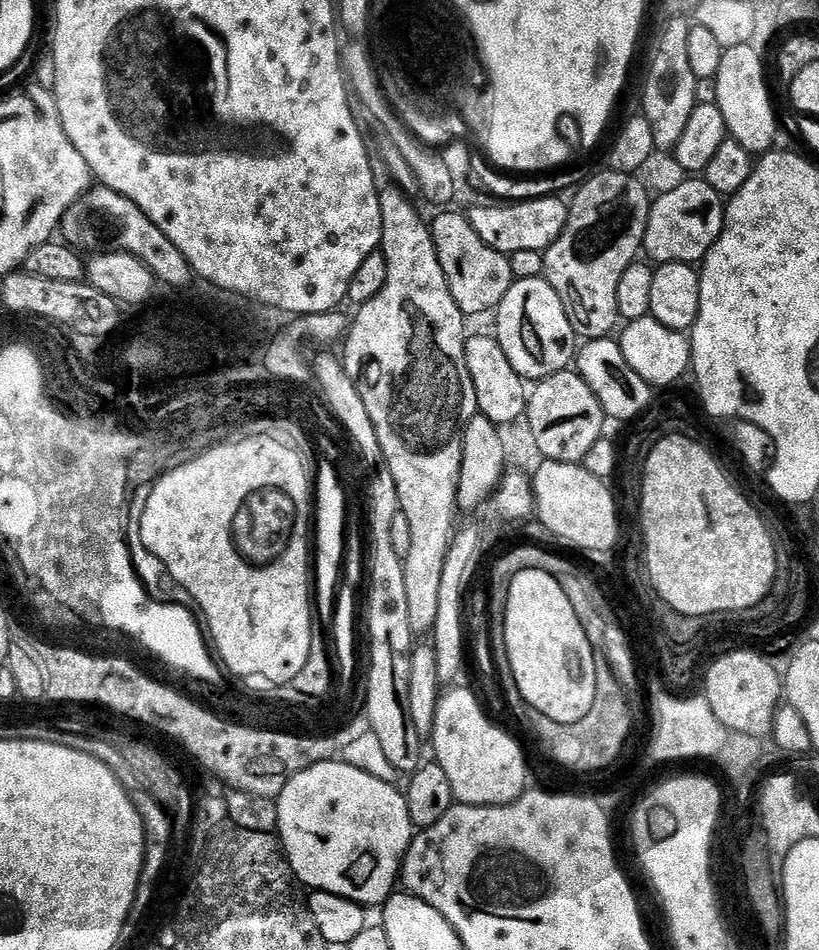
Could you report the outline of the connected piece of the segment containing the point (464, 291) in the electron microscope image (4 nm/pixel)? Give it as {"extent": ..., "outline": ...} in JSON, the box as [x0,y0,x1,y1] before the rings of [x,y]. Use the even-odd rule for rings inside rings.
{"extent":[430,210,514,317],"outline":[[[440,210],[430,220],[434,246],[438,254],[438,262],[442,266],[442,274],[446,274],[446,282],[450,286],[450,294],[454,302],[463,310],[465,317],[480,316],[483,312],[491,313],[500,307],[502,298],[514,283],[510,262],[505,253],[494,250],[494,246],[486,246],[482,238],[478,238],[474,226],[470,226],[467,215],[461,212]]]}

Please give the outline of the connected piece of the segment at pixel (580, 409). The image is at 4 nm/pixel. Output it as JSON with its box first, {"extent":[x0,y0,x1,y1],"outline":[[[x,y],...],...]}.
{"extent":[526,370,605,465],"outline":[[[575,370],[555,372],[539,381],[531,389],[526,415],[545,461],[583,465],[586,454],[590,454],[590,446],[594,446],[594,442],[605,435],[604,408],[598,402],[594,390],[586,386],[580,373]]]}

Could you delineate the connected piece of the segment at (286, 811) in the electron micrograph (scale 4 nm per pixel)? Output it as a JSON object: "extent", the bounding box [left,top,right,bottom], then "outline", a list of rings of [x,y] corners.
{"extent":[278,758,414,906],"outline":[[[336,758],[290,778],[278,797],[278,839],[297,881],[304,886],[309,884],[309,889],[329,892],[361,906],[383,905],[397,887],[404,855],[414,835],[408,801],[398,789],[396,784],[378,782],[378,778],[370,778],[370,774],[362,774],[362,770],[354,770],[354,766]]]}

